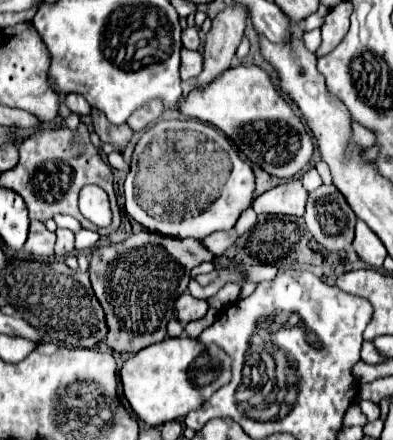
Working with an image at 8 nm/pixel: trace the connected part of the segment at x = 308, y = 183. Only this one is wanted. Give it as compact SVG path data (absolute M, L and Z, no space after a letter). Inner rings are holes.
M310 168L308 172L304 172L302 182L304 182L304 187L307 191L315 190L316 186L320 186L322 184L321 177L315 168Z

